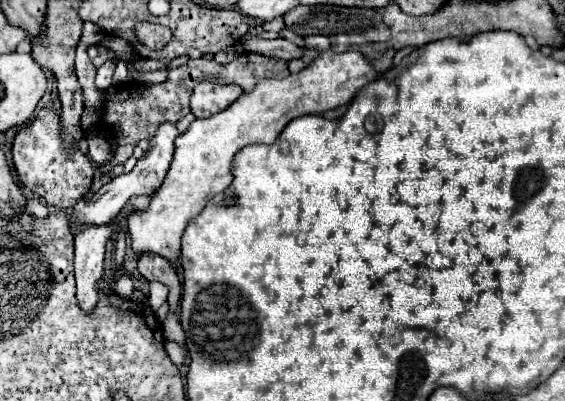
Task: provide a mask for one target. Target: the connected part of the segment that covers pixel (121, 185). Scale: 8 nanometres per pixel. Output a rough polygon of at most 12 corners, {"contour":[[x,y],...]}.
{"contour":[[158,127],[130,173],[74,205],[74,221],[104,225],[132,195],[160,189],[178,129]]}

